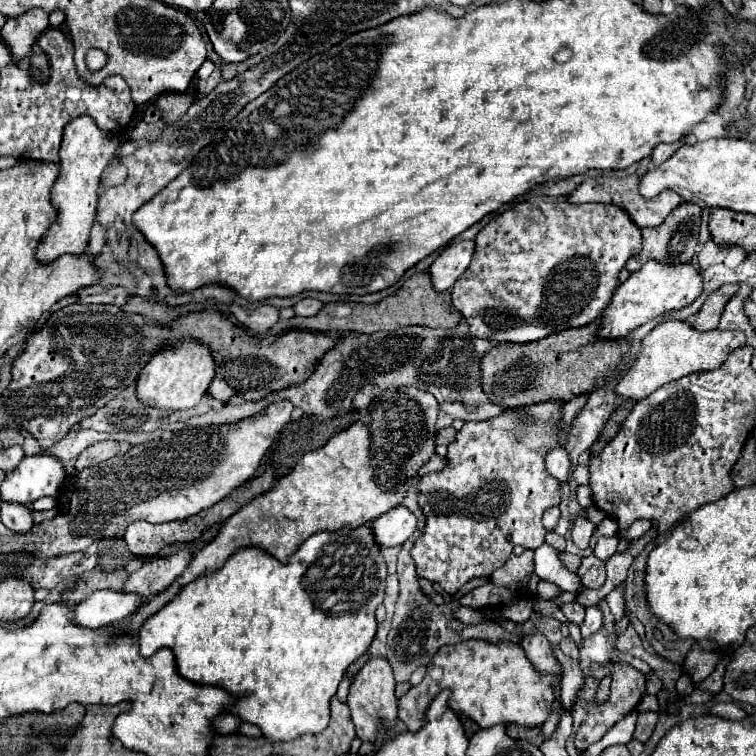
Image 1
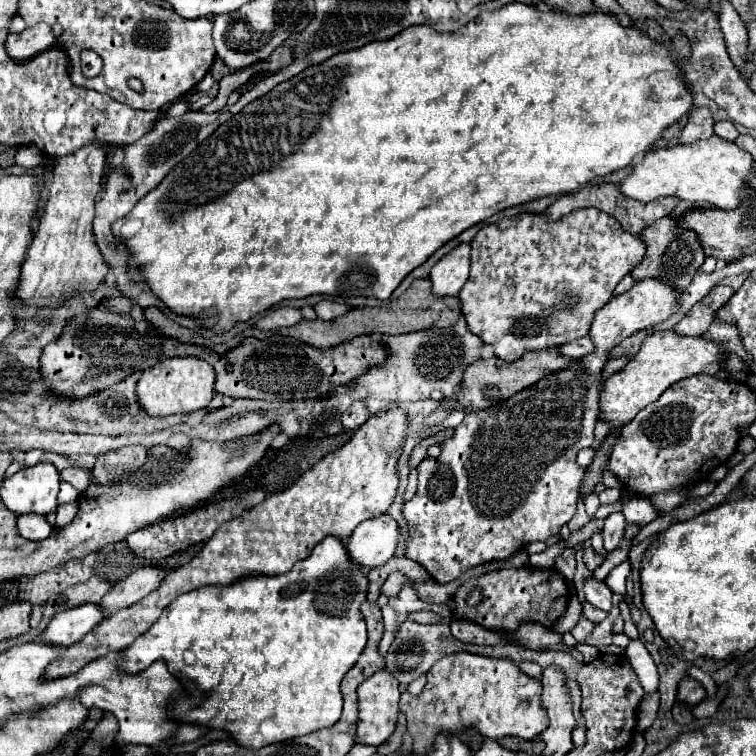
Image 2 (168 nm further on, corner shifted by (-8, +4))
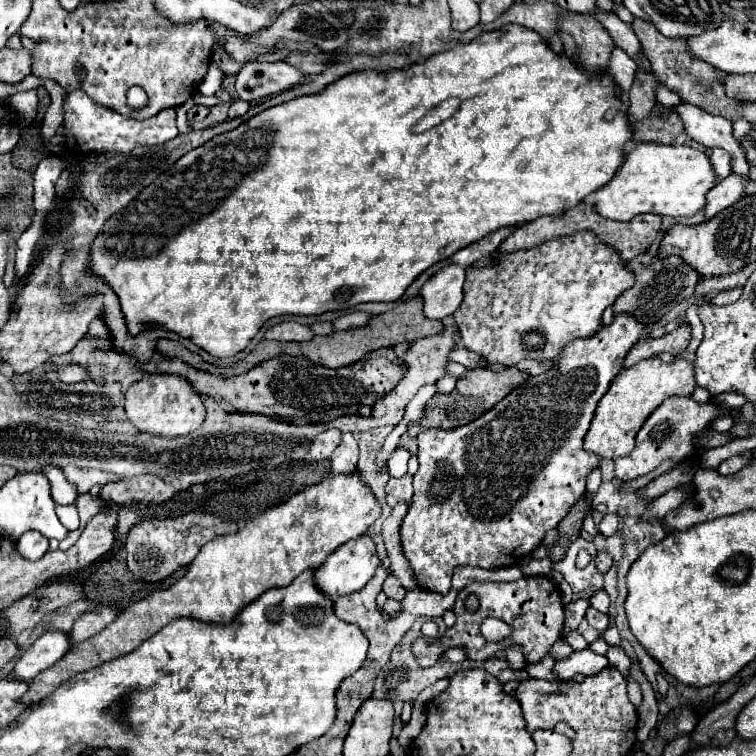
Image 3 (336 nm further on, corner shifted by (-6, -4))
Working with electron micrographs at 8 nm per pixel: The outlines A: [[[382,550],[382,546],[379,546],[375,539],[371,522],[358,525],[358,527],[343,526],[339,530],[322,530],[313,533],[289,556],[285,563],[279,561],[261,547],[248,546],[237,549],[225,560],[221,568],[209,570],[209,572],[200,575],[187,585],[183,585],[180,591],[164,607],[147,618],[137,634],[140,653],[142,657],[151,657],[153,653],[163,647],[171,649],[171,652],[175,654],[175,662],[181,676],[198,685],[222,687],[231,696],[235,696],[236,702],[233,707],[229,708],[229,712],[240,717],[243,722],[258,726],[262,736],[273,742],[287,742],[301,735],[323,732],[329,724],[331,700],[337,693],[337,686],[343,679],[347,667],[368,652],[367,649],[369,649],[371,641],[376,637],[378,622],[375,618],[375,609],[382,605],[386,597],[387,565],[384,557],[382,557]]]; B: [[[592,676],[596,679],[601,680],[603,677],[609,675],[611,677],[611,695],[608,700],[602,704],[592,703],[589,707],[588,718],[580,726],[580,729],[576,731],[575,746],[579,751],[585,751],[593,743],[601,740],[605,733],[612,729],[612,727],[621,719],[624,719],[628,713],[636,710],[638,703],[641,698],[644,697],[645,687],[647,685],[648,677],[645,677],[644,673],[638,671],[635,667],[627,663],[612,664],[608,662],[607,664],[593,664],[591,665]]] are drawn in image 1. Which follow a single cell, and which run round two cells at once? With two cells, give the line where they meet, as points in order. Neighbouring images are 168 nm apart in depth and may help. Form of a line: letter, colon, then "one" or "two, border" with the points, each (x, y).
A: one
B: one

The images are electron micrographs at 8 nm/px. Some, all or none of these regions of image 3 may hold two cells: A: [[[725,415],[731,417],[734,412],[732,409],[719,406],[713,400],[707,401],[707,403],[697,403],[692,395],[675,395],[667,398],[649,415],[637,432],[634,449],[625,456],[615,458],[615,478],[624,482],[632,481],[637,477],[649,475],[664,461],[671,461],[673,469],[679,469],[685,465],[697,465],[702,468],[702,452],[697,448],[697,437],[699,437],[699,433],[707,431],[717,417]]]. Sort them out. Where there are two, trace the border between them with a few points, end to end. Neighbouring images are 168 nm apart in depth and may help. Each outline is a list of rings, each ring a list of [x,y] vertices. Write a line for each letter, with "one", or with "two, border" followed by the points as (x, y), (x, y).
A: one

